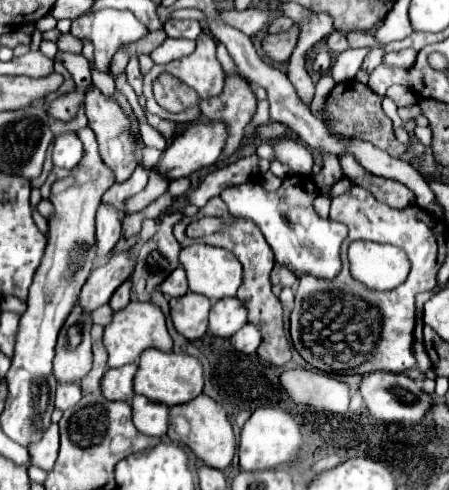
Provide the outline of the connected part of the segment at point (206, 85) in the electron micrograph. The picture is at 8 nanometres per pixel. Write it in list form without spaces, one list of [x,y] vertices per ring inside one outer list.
[[[200,34],[200,38],[196,40],[196,50],[194,50],[190,56],[180,58],[180,60],[174,60],[174,62],[170,62],[170,64],[166,64],[166,66],[154,66],[154,68],[144,76],[146,110],[148,110],[150,114],[156,114],[156,116],[160,116],[160,118],[164,118],[164,120],[172,120],[172,122],[180,122],[180,124],[194,122],[196,118],[200,118],[200,108],[198,108],[198,106],[192,106],[192,108],[188,108],[188,110],[184,110],[184,112],[178,112],[178,114],[172,114],[172,112],[168,112],[168,110],[164,110],[164,108],[158,106],[158,102],[154,100],[154,94],[152,94],[152,82],[154,82],[156,76],[160,76],[160,74],[164,74],[164,72],[176,76],[176,78],[182,80],[186,86],[194,88],[196,94],[198,94],[202,100],[212,98],[212,96],[218,96],[218,94],[222,92],[222,86],[224,86],[224,70],[222,70],[218,58],[216,58],[216,42],[214,42],[214,38],[208,36],[208,34]]]

